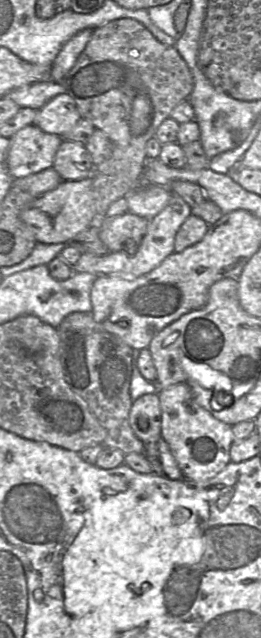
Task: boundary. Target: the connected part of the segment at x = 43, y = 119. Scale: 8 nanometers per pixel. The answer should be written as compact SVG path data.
M59 94L37 110L33 125L45 133L60 137L67 135L81 115L74 100L67 94Z

